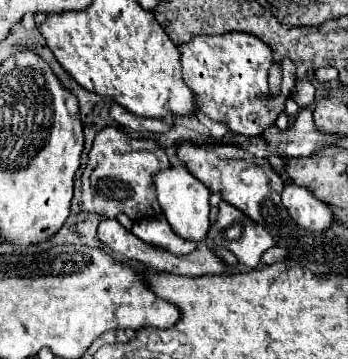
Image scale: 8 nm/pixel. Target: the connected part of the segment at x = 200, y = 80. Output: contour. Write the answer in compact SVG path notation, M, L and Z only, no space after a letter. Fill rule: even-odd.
M250 33L198 35L190 43L180 45L180 53L184 81L194 91L200 111L212 121L224 121L230 131L246 137L262 135L264 129L274 125L296 83L294 63L282 59L282 91L278 95L270 93L268 73L274 65L274 57L270 47Z

